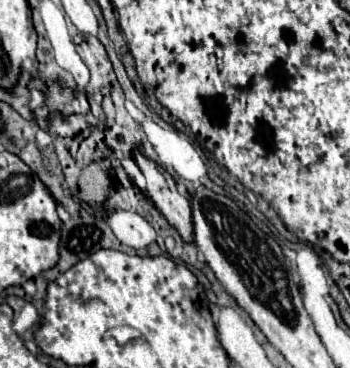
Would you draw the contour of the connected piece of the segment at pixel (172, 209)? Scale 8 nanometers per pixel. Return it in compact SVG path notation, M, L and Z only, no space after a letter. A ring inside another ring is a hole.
M138 148L132 150L134 160L140 168L140 172L146 178L148 194L156 208L162 212L162 216L180 232L180 236L186 242L192 242L192 210L186 196L182 196L176 188L176 182L172 174L166 172L164 166L156 164L148 156L144 156Z

